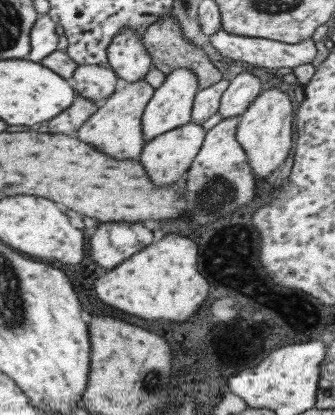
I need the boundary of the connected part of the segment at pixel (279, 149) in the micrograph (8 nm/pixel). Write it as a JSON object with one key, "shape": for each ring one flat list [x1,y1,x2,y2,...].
{"shape":[[274,87,261,91,239,115,239,124,235,126,235,139,245,151,247,165,254,180,271,180,276,174,291,148,293,122,293,104,289,102,289,96]]}

